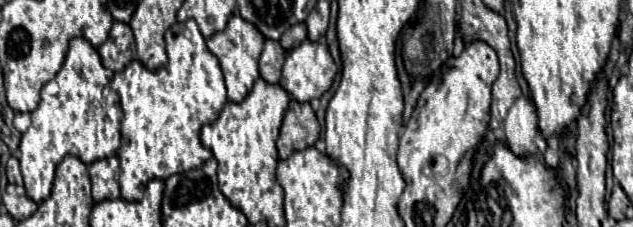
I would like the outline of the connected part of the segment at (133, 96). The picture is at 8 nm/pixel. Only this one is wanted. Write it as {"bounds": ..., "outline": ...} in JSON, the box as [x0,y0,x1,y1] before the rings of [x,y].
{"bounds":[112,19,228,201],"outline":[[[194,19],[174,23],[166,35],[168,65],[148,71],[138,59],[130,61],[112,79],[112,89],[120,95],[124,109],[120,159],[122,199],[136,201],[150,179],[168,179],[168,175],[200,167],[212,157],[200,141],[202,125],[216,119],[220,107],[228,101],[224,77],[218,59],[208,51],[206,41]]]}

